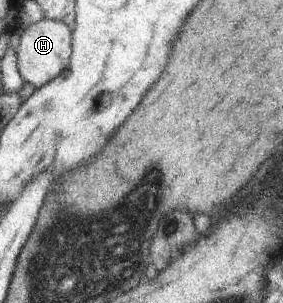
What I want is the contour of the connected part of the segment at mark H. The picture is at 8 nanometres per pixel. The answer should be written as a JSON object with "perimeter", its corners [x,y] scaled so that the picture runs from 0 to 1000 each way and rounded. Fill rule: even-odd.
{"perimeter":[[[155,56],[71,109],[60,185],[71,241],[92,271],[134,294],[244,228],[258,188],[258,99],[237,76]]]}

